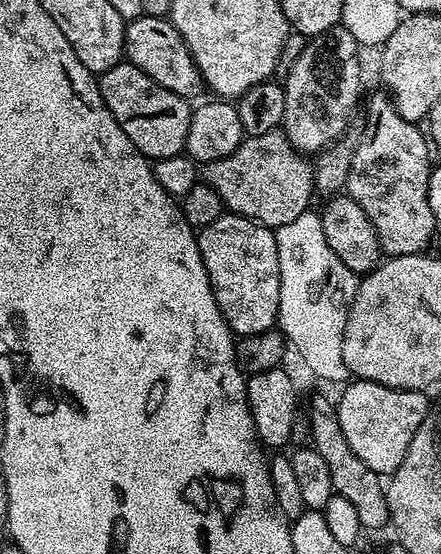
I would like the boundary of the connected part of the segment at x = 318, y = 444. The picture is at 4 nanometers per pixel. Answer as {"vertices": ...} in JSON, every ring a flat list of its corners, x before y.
{"vertices":[[315,396,311,400,311,405,305,409,307,421,311,424,311,444,325,458,329,466,329,478,333,478,335,495,346,498,355,507,357,518,361,518,361,526,364,530,371,528,387,528,391,511,387,501,387,490,385,480,380,473,369,470,357,454,349,447,349,442,345,434,341,431,338,407,327,396]]}

